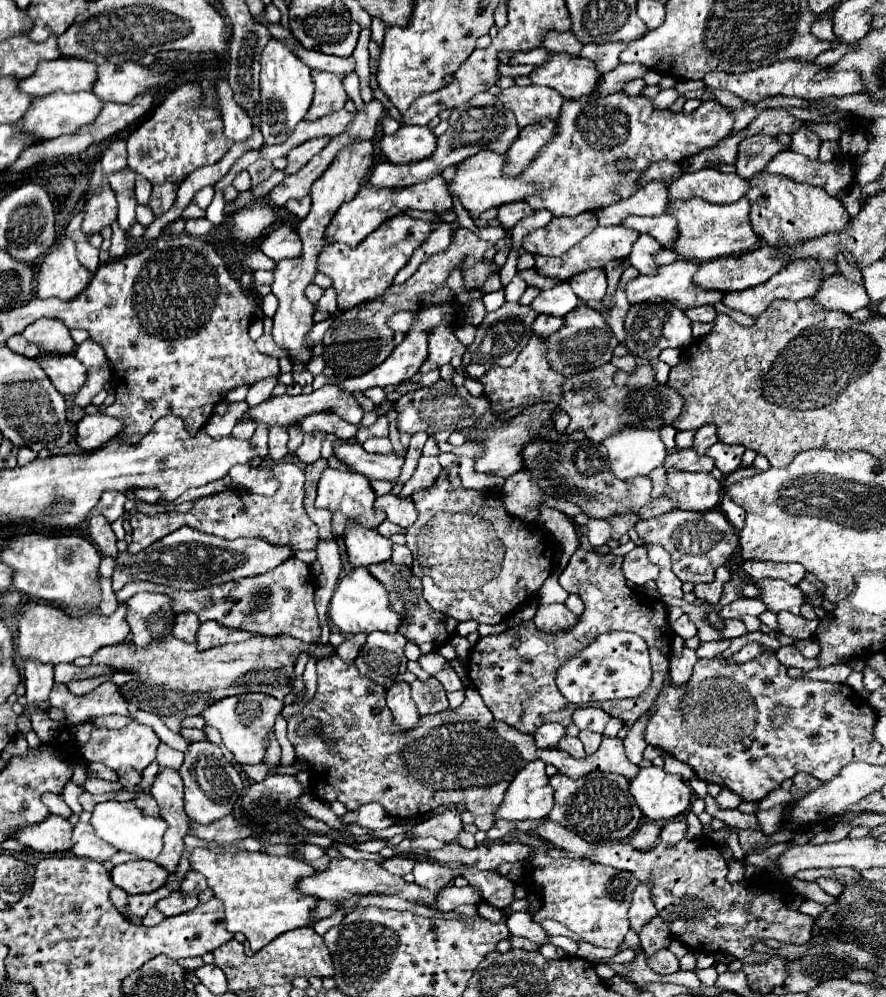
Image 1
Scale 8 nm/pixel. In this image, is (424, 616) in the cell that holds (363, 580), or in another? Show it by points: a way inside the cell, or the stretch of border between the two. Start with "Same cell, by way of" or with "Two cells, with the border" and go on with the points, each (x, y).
Two cells, with the border (368, 568), (371, 575), (374, 575), (375, 579), (378, 579), (387, 588), (392, 608), (407, 617), (406, 622), (399, 627), (398, 632)

